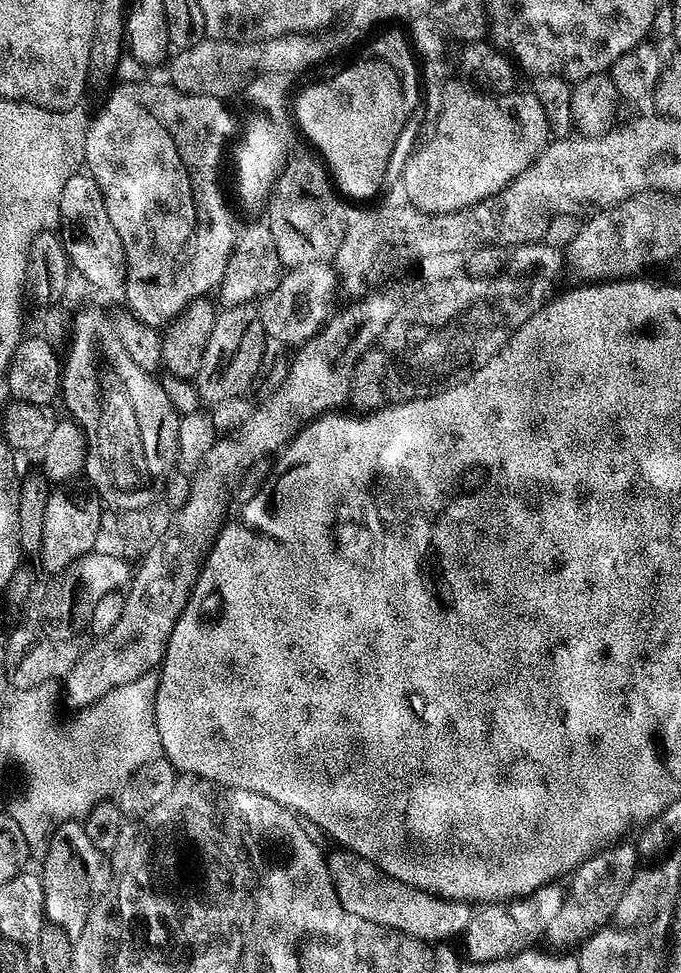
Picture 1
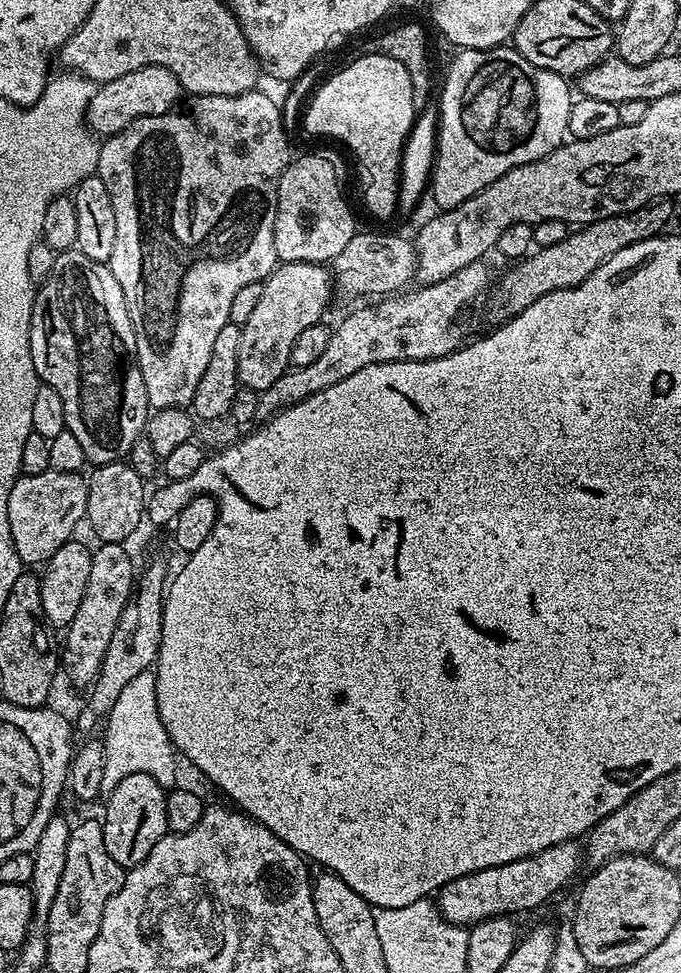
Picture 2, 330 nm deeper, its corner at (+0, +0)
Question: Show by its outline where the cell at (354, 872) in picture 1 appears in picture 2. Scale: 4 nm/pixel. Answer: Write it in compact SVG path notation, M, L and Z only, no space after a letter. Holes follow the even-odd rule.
M567 840L558 846L550 846L537 856L506 862L502 866L490 866L454 882L446 882L438 893L438 912L452 926L471 926L495 916L507 916L516 912L528 912L544 904L555 892L560 892L582 868L582 848L576 840Z

